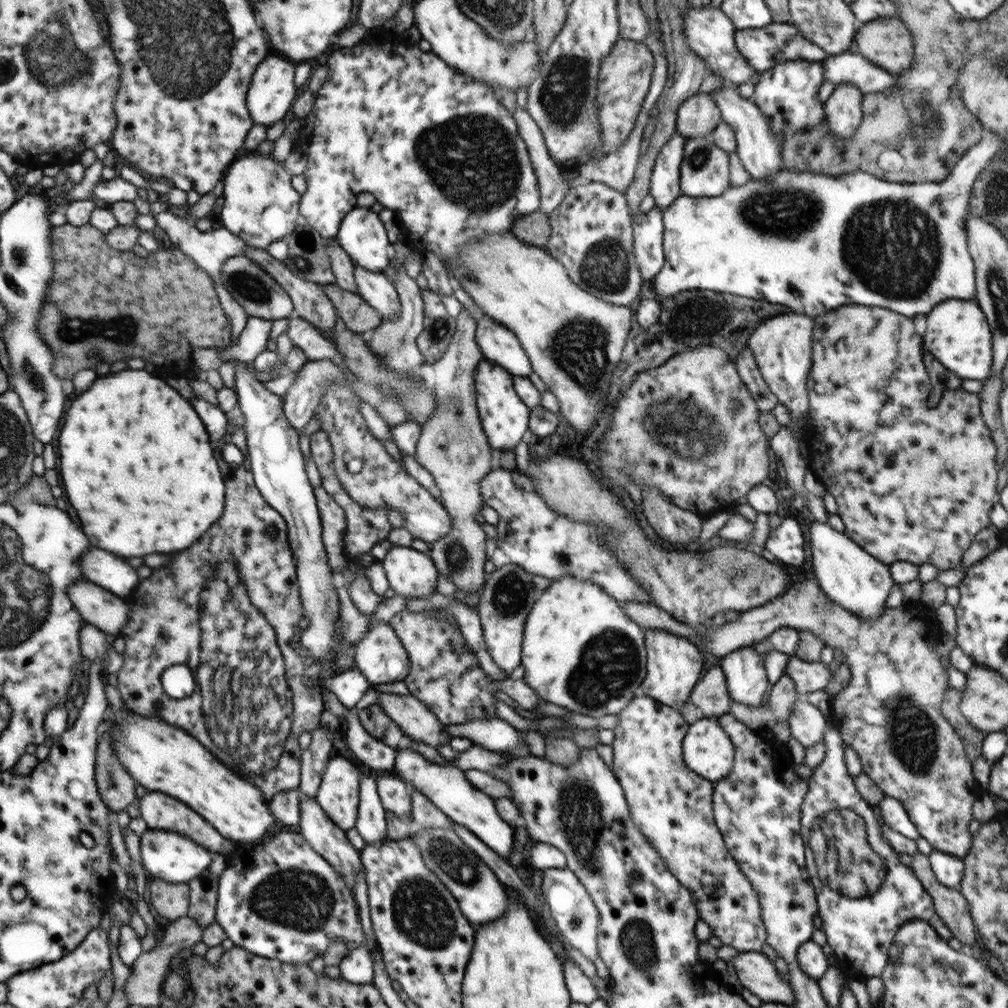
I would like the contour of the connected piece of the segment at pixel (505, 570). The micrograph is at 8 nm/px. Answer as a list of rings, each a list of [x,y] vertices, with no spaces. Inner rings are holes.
[[[514,563],[495,569],[486,578],[484,592],[477,605],[486,648],[496,666],[506,674],[511,674],[521,665],[526,619],[541,592],[535,590],[533,580],[530,580],[526,571]]]

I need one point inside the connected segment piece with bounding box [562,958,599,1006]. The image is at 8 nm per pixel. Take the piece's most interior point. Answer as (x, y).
(582, 990)

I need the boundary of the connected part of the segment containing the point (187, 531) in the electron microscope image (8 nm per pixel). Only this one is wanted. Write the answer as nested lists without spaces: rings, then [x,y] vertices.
[[[122,370],[122,372],[108,374],[106,378],[98,378],[86,392],[82,392],[80,396],[76,396],[76,400],[72,400],[70,412],[66,412],[66,424],[62,428],[62,436],[58,444],[60,472],[64,478],[62,482],[66,484],[66,494],[70,498],[70,504],[74,506],[82,528],[86,528],[86,536],[90,536],[92,545],[126,558],[154,554],[154,552],[178,552],[192,546],[220,518],[224,510],[224,478],[220,474],[218,462],[214,458],[214,450],[210,446],[210,438],[204,428],[204,423],[191,400],[182,398],[164,380],[154,378],[144,370]]]

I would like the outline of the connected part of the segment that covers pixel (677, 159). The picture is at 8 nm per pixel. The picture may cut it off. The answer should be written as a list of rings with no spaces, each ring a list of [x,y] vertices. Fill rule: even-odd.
[[[677,132],[658,151],[650,177],[649,193],[664,211],[681,195],[681,162],[686,138]]]

